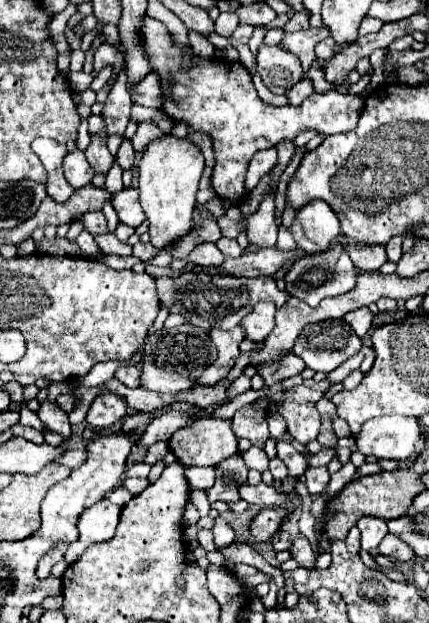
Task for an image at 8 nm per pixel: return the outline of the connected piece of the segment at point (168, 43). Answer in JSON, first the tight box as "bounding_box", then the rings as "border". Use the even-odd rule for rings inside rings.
{"bounding_box":[142,16,364,204],"border":[[[146,16],[142,20],[142,40],[146,42],[146,54],[150,54],[150,64],[154,66],[152,72],[160,74],[160,80],[162,80],[162,110],[174,122],[188,124],[188,132],[206,132],[212,138],[212,148],[216,154],[216,164],[214,164],[214,172],[212,172],[212,188],[222,200],[228,200],[234,204],[242,202],[250,194],[246,188],[246,172],[248,172],[248,164],[256,152],[274,148],[280,140],[294,140],[303,130],[315,130],[324,136],[352,131],[356,128],[356,122],[358,122],[362,106],[364,106],[364,100],[358,96],[340,94],[338,90],[328,90],[324,94],[318,94],[318,92],[310,94],[310,98],[306,98],[296,108],[290,104],[284,108],[276,108],[276,106],[270,106],[264,100],[260,100],[250,72],[240,62],[232,62],[226,58],[204,60],[204,58],[192,54],[188,68],[184,68],[186,48],[174,44],[170,32],[166,30],[166,26],[160,20],[154,20],[150,16]],[[314,100],[318,100],[320,104],[316,106]]]}

